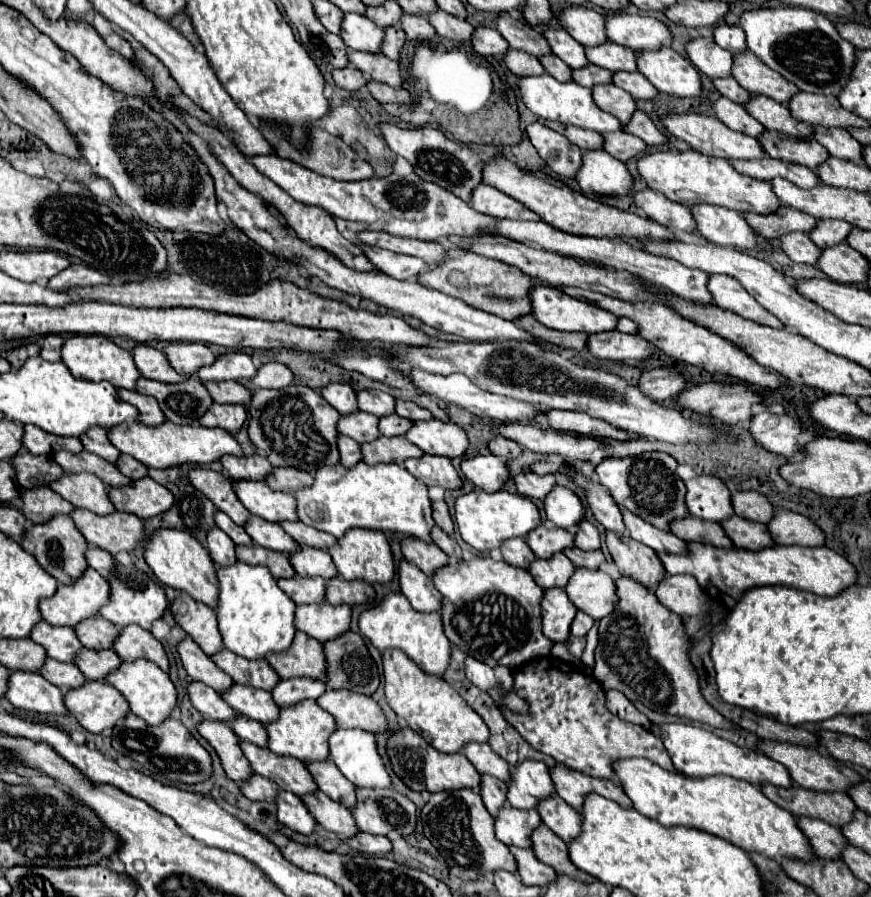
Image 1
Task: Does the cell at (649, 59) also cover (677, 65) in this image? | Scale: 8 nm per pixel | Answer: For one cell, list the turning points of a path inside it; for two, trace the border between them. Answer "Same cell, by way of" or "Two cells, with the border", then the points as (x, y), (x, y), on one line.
Same cell, by way of (665, 70)

